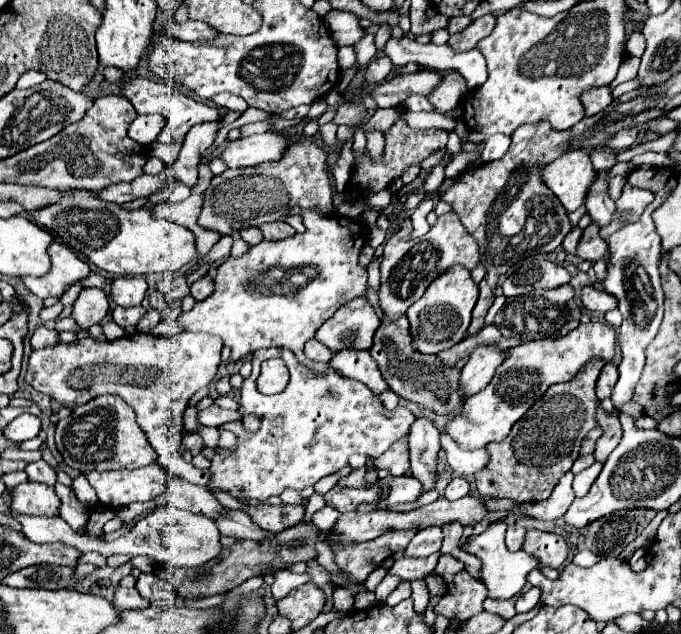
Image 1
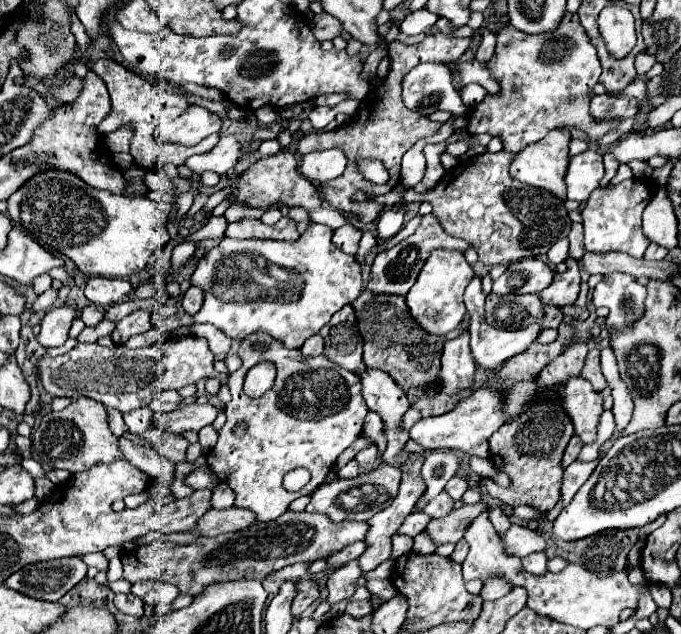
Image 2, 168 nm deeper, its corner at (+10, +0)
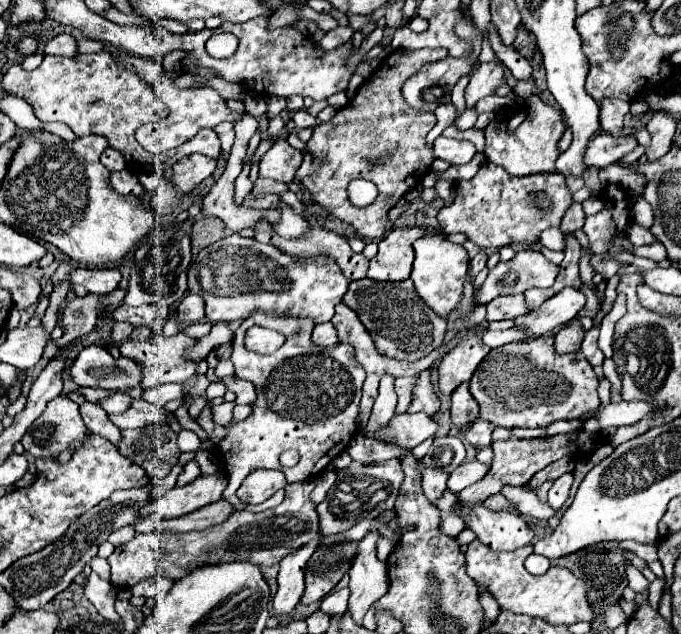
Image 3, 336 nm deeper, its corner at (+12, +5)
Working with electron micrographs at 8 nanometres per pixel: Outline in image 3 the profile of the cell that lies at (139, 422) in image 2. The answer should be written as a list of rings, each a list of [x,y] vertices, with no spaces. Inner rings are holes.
[[[114,393],[110,397],[106,397],[102,401],[102,409],[108,413],[108,415],[118,415],[118,413],[124,413],[128,411],[132,405],[132,397],[126,395],[126,393]]]

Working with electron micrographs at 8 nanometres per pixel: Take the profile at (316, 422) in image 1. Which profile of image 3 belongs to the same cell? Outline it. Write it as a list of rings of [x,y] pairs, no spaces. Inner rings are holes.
[[[256,313],[244,319],[244,323],[240,323],[234,333],[234,351],[230,359],[236,367],[236,377],[252,381],[258,395],[252,405],[250,417],[226,425],[226,437],[216,445],[218,457],[228,475],[224,499],[236,509],[254,513],[266,511],[276,507],[284,499],[284,489],[278,489],[268,501],[260,505],[246,505],[238,501],[236,489],[252,469],[278,469],[286,475],[288,483],[300,483],[322,473],[348,447],[348,437],[358,431],[356,417],[366,373],[356,363],[352,347],[348,347],[346,343],[336,343],[334,347],[314,345],[310,341],[312,327],[312,319],[284,319]],[[252,325],[280,331],[286,337],[284,345],[272,355],[250,353],[244,347],[244,333]],[[288,449],[296,449],[300,453],[300,461],[292,469],[282,467],[278,461],[278,457]]]

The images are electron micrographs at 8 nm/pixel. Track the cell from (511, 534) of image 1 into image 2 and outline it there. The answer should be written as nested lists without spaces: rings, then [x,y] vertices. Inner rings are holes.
[[[490,506],[490,508],[488,508],[488,520],[492,522],[492,526],[494,526],[494,530],[496,530],[498,534],[504,532],[504,530],[508,530],[508,526],[510,526],[510,520],[508,520],[508,516],[502,512],[500,506]]]

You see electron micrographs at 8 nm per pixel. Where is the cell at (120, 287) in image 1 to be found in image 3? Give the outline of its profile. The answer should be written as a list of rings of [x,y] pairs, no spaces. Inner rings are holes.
[[[74,269],[70,273],[70,279],[86,287],[88,293],[108,295],[118,287],[122,275],[118,269]]]

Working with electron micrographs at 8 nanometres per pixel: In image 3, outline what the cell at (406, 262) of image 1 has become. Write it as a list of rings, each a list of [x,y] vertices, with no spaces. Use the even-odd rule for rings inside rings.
[[[396,227],[392,229],[380,243],[378,253],[370,261],[368,279],[374,281],[404,281],[410,277],[412,263],[414,263],[414,241],[422,235],[444,235],[432,227]]]

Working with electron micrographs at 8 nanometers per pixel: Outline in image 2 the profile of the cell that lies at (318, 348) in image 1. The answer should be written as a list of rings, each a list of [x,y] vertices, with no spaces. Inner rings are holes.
[[[312,336],[308,338],[304,344],[302,344],[302,354],[308,358],[308,356],[318,356],[324,352],[324,340],[320,336]]]

